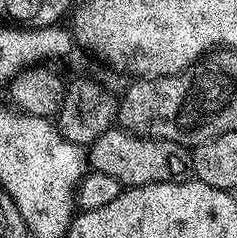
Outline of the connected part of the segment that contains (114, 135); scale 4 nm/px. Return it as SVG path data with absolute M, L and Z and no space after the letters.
M112 127L88 146L87 161L96 172L119 179L122 187L151 183L179 183L191 177L191 153L186 146L154 137L137 137L120 127Z

